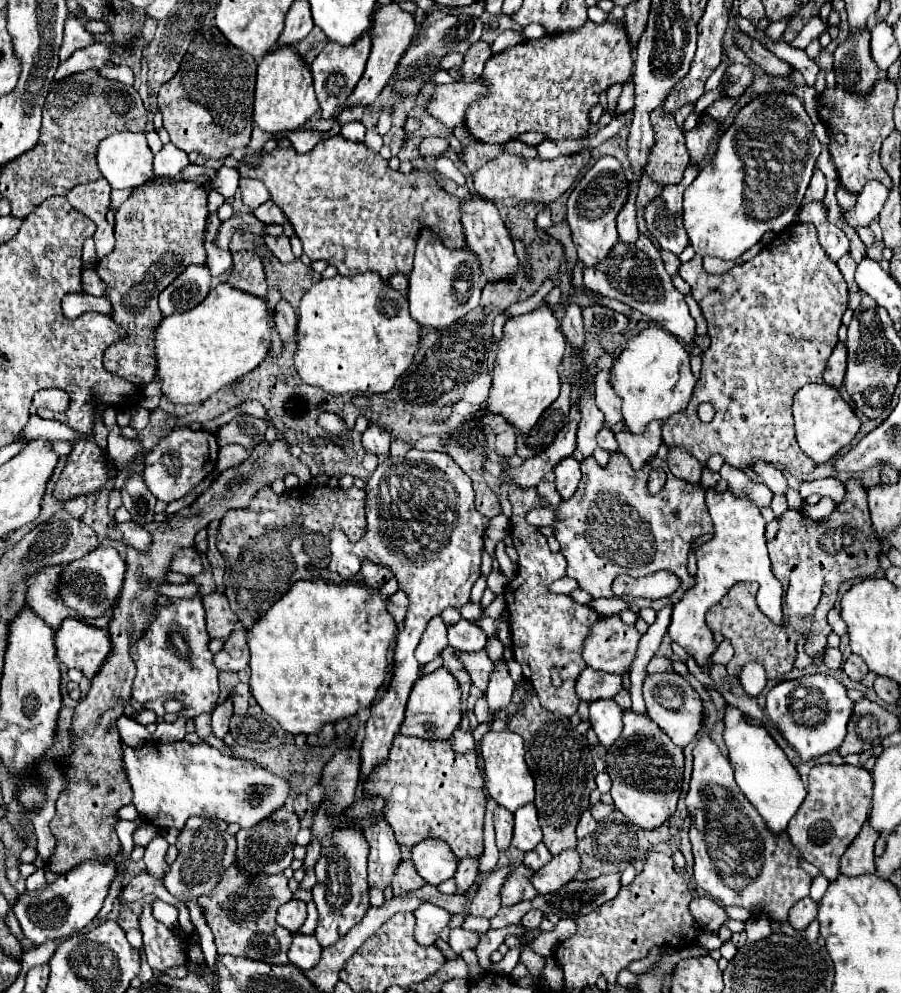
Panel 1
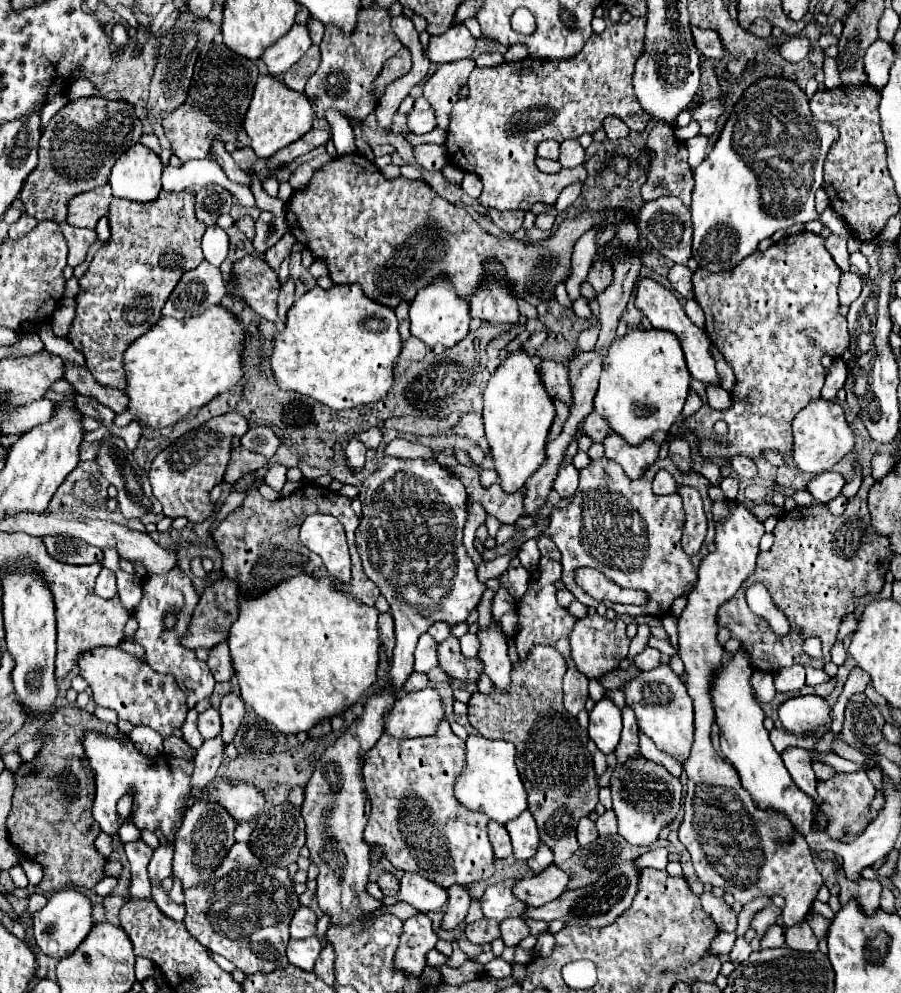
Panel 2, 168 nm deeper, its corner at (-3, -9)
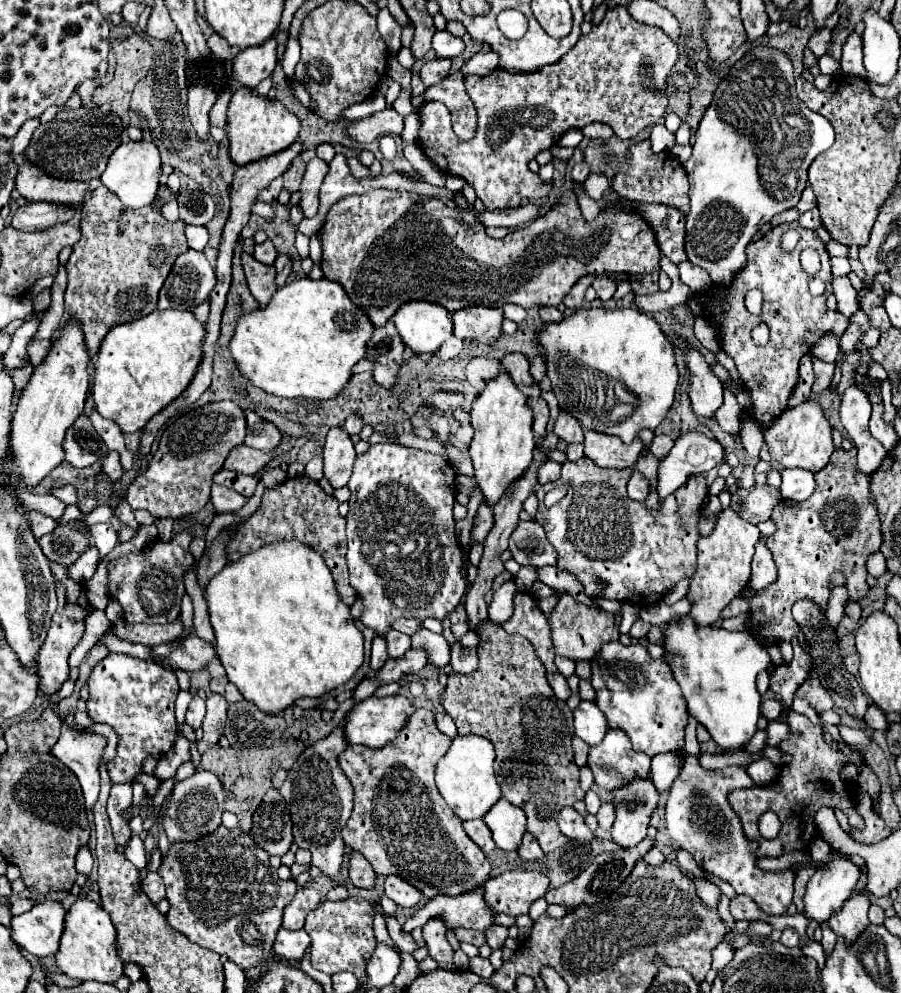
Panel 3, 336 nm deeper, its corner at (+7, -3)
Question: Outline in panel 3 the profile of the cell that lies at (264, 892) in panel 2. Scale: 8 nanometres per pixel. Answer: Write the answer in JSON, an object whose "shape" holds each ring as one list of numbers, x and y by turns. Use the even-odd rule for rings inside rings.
{"shape":[[220,826,190,844,170,844,158,868,170,902,168,924,192,942,226,954,240,968,252,968,266,960,282,926,282,910,298,890,294,880,278,878,268,858,268,852,240,828]]}

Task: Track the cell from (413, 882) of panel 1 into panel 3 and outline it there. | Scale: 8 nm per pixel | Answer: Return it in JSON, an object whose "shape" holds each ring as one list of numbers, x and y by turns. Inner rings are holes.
{"shape":[[352,852,350,864,348,864,348,874,352,878,352,884,358,888,372,888,376,872,368,864,368,860,360,852]]}

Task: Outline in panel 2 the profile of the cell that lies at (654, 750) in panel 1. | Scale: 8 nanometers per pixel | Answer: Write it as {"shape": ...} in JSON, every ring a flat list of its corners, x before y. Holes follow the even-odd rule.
{"shape":[[634,758,626,766,614,766,610,776,614,812,618,816,618,834,634,846,650,846,658,840,658,832,668,826,682,808,682,784,662,764,648,758]]}

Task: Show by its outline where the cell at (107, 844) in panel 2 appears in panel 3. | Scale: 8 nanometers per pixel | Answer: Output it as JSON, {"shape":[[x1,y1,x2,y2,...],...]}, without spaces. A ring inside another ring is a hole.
{"shape":[[88,846,80,848,80,852,76,856,76,872,84,874,86,878,90,878,90,872,92,872,92,854,90,854]]}

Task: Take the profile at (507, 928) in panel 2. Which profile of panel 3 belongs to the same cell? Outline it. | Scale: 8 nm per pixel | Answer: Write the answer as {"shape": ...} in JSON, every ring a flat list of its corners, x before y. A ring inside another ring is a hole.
{"shape":[[492,926,492,928,486,928,484,934,486,934,488,946,492,950,496,950,496,948,502,948,504,946,504,940,508,938,508,928,506,926]]}

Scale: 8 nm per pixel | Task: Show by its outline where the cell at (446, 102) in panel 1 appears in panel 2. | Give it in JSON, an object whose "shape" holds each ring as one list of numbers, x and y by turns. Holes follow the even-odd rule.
{"shape":[[418,98,414,102,412,112,408,114,408,128,414,134,428,134,436,128,434,110,430,110,430,102,426,102,426,98]]}

